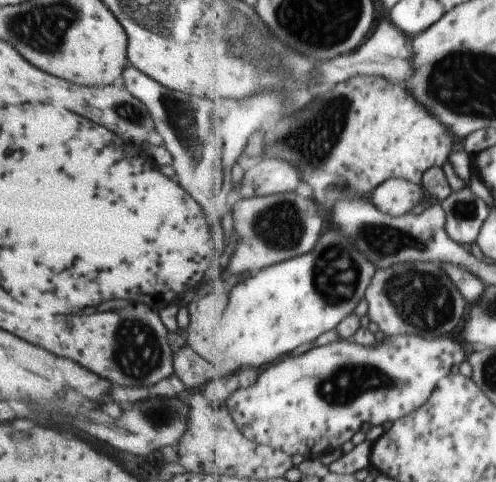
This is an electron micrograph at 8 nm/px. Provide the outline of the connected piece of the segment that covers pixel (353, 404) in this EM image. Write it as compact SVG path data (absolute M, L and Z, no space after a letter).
M419 335L407 336L386 336L381 340L376 340L372 345L362 345L353 338L351 339L337 339L328 345L315 347L308 351L301 353L298 356L288 355L281 358L277 363L267 366L262 371L256 373L256 379L249 384L244 384L235 391L226 405L233 416L239 430L250 438L264 445L271 445L273 448L285 451L289 456L304 456L305 459L312 459L313 457L321 457L332 450L341 448L345 442L349 442L359 430L365 431L368 427L384 426L387 423L394 423L396 420L402 419L404 416L419 410L419 406L423 406L425 402L430 399L435 387L445 379L447 375L451 375L451 368L457 364L461 364L468 357L465 356L465 346L463 340L452 338L451 336L443 336L443 338L431 338Z

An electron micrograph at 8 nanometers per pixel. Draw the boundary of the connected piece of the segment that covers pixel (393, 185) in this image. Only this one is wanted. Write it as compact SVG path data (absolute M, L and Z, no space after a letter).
M391 178L375 190L371 200L382 210L392 215L404 215L413 210L419 202L427 199L421 184L413 184L403 178Z

